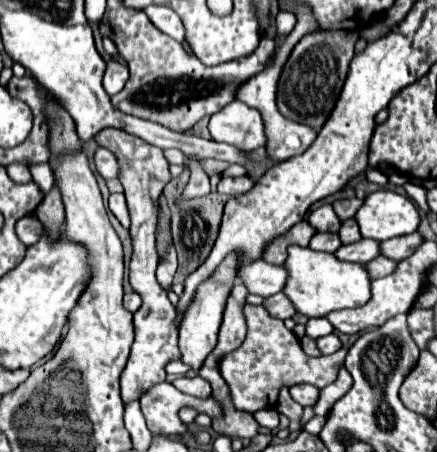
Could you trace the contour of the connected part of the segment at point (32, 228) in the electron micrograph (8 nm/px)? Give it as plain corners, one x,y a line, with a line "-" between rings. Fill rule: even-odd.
29,214
17,222
17,236
25,246
33,246
43,234
43,224
35,214

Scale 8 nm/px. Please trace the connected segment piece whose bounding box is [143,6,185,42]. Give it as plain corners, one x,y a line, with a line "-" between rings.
149,6
143,10
147,14
147,18
153,22
155,28
159,28
163,34
175,38
177,42
185,40
185,32
183,32
183,24
179,20
179,16
169,8
169,6

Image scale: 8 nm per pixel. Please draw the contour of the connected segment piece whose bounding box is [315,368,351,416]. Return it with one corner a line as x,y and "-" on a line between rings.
341,368
341,370
339,370
339,380
335,380
333,384
329,384
329,386
325,386
325,388
321,390
319,400
317,400
317,404
315,404
315,414
327,416
329,410
333,408
335,400
341,398
349,388
351,388
351,376
349,376
349,372
347,372
345,368

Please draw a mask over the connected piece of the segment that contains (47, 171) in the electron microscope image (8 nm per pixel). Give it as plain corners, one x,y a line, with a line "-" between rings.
45,162
45,164
31,164
29,166
29,172
33,176
33,180
39,184
39,188
47,194
53,186
53,172
51,172
51,166

